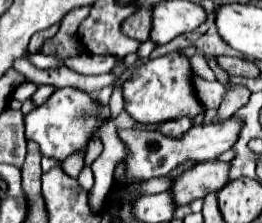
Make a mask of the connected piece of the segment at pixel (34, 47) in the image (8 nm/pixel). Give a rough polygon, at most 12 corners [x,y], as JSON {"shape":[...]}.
{"shape":[[58,25],[30,39],[28,53],[40,53],[42,43],[54,37]]}

